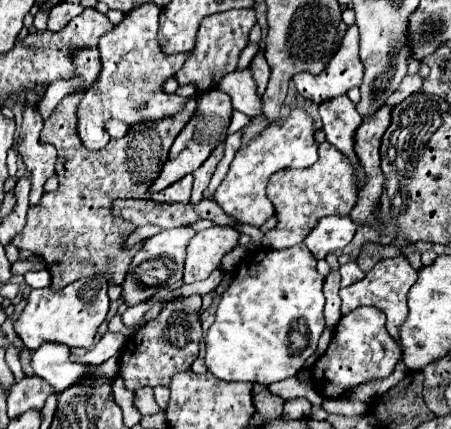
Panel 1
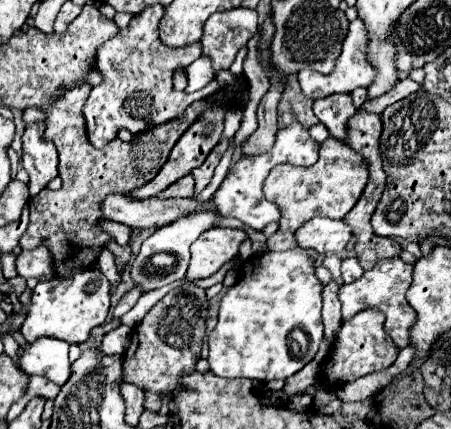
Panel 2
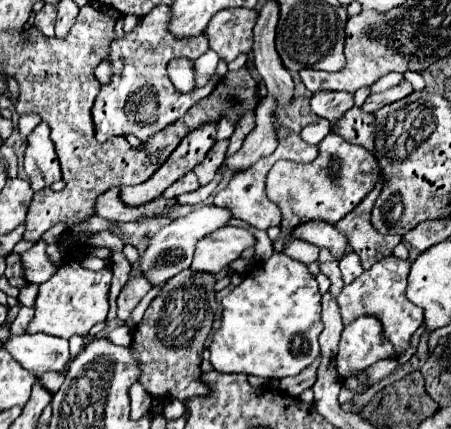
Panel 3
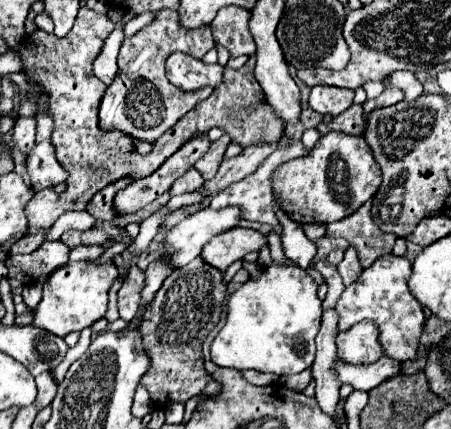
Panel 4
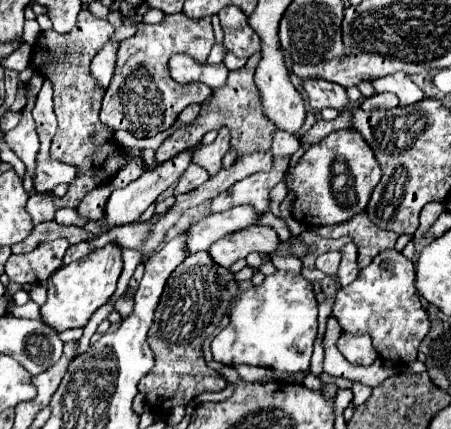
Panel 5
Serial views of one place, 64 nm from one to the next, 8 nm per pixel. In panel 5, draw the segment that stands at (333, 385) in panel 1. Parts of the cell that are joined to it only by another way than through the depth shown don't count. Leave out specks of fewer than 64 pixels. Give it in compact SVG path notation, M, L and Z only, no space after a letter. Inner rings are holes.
M346 332L338 340L338 350L350 364L358 366L370 366L378 356L372 348L372 340L368 336L348 336Z

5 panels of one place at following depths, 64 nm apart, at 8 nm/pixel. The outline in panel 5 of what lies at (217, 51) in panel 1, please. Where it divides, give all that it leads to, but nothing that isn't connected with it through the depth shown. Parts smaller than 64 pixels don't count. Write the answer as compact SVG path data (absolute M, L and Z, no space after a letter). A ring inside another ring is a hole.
M222 8L218 18L224 30L224 44L234 56L250 58L252 54L260 52L260 36L248 26L248 18L244 12L240 12L240 8Z

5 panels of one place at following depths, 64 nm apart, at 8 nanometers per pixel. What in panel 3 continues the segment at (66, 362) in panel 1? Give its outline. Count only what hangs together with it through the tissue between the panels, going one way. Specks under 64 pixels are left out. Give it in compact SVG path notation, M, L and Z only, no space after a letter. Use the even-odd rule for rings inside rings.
M42 332L36 334L10 334L6 342L2 342L2 348L16 358L22 368L30 370L34 376L40 376L50 370L64 370L70 352L68 352L68 340L48 336Z

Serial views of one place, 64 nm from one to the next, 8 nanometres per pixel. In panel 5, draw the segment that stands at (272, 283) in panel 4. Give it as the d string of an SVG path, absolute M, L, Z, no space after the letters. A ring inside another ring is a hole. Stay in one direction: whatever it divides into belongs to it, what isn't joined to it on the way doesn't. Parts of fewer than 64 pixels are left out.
M278 270L262 286L246 290L230 312L230 324L212 340L214 360L228 366L254 364L288 372L308 372L318 334L318 304L312 284L302 274Z

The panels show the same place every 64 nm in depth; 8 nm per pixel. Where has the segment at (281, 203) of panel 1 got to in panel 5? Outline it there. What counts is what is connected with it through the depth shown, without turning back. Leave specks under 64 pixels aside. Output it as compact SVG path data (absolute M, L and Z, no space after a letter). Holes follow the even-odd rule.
M336 130L330 136L326 136L322 142L314 144L296 164L296 168L290 172L286 172L288 178L288 186L296 192L296 200L292 206L292 216L306 224L306 226L334 226L334 224L342 224L350 218L354 218L356 214L366 210L368 198L374 190L374 186L380 182L380 166L374 158L372 148L364 142L364 138L360 136L358 130Z

